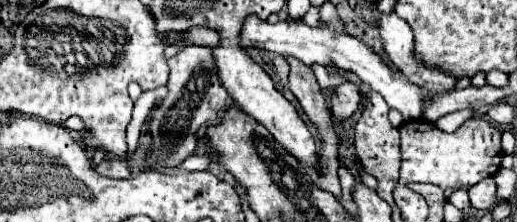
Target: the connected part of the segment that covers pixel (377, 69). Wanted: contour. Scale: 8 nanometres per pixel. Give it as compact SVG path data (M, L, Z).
M248 18L248 22L244 22L244 30L242 30L242 46L288 54L288 56L302 60L306 66L322 64L322 66L334 66L338 70L354 72L362 82L370 84L372 90L382 94L386 104L402 114L404 122L418 120L424 112L424 102L428 102L432 98L428 90L412 84L388 60L384 60L364 42L352 38L346 32L332 32L332 30L324 30L324 28L310 28L306 24L286 24L286 22L278 22L272 26L268 22L260 22L258 18Z

